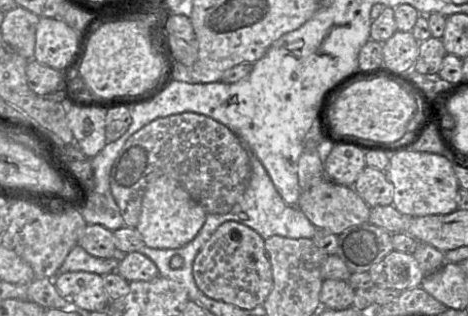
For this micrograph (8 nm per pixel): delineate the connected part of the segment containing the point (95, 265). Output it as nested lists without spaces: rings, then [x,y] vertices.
[[[76,245],[59,268],[58,274],[85,271],[104,276],[110,272],[116,272],[119,261],[115,258],[94,257]]]

